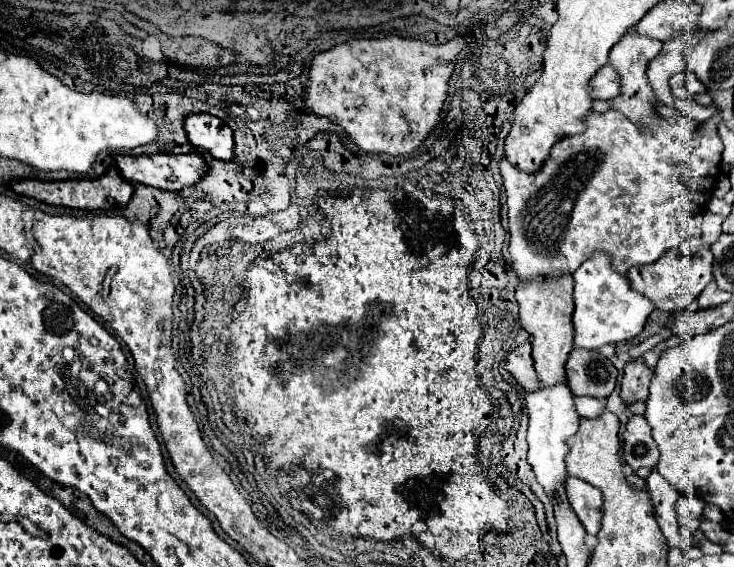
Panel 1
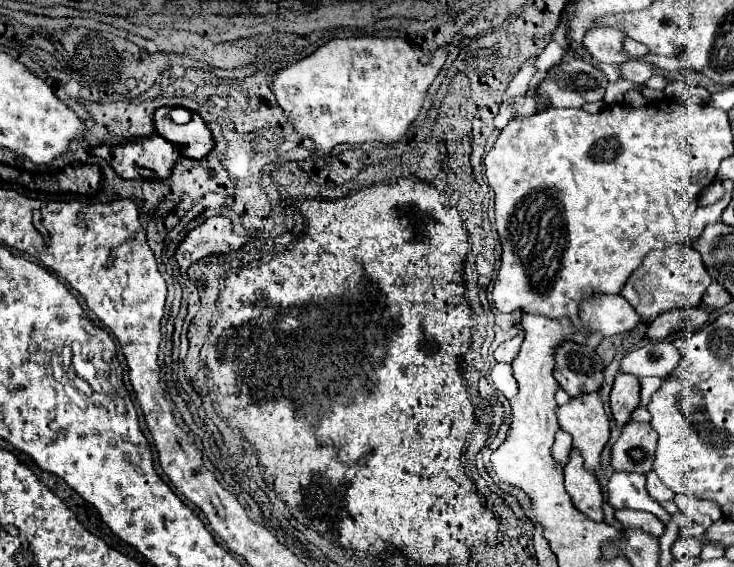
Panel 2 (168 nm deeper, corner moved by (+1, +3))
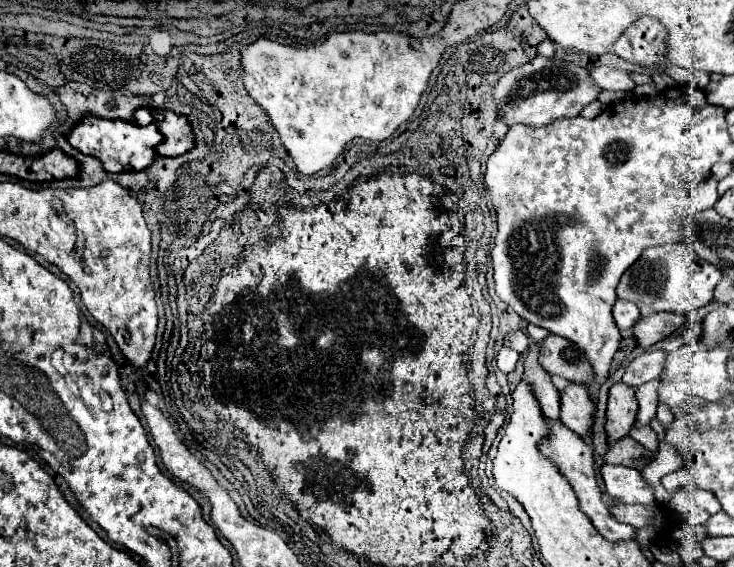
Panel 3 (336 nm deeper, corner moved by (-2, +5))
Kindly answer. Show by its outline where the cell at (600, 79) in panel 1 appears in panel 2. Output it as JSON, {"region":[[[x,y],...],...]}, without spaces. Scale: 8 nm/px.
{"region":[[[573,60],[549,70],[541,92],[549,98],[549,106],[553,108],[581,108],[587,102],[601,102],[607,84],[601,68],[585,60]]]}

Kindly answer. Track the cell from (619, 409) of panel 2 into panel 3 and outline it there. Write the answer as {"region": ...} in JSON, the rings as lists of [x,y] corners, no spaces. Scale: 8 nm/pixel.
{"region":[[[618,382],[610,388],[608,396],[608,410],[606,410],[606,436],[610,442],[616,442],[628,436],[632,422],[636,420],[638,400],[634,396],[634,388]]]}

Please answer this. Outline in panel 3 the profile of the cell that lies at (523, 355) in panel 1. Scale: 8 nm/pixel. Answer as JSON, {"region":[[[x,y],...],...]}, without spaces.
{"region":[[[514,330],[514,332],[510,332],[510,334],[504,338],[504,344],[522,354],[522,352],[526,352],[526,348],[528,348],[528,336],[526,336],[522,330]]]}

